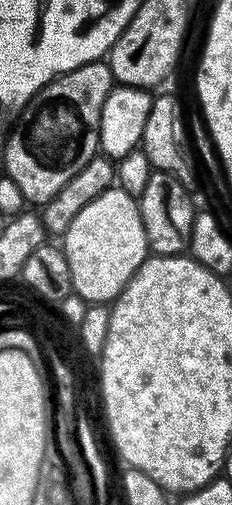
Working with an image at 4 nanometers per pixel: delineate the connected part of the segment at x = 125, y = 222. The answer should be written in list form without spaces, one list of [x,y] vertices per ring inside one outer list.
[[[119,186],[107,188],[90,206],[78,210],[78,218],[62,233],[62,254],[68,263],[72,292],[88,304],[108,304],[120,292],[150,255],[146,230],[142,226],[140,205]]]

